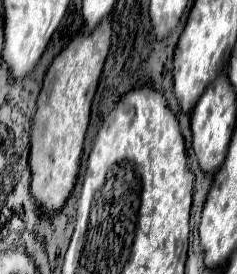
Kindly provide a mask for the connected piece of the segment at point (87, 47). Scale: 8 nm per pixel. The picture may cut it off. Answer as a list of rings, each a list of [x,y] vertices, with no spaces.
[[[104,19],[92,33],[74,37],[52,61],[46,73],[38,97],[38,111],[32,119],[32,141],[30,141],[30,169],[32,169],[30,193],[34,191],[32,193],[34,201],[44,211],[52,213],[60,211],[76,185],[84,137],[90,121],[90,105],[110,49],[110,37],[112,37],[110,19]]]

